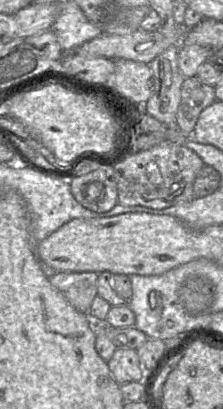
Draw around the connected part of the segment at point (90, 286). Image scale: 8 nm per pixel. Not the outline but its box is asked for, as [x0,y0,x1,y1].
[50,272,98,314]

